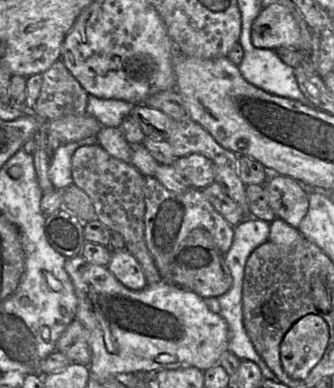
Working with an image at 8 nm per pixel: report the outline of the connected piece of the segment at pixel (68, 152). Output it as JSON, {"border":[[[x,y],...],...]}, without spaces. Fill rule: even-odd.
{"border":[[[96,138],[61,144],[50,161],[48,176],[56,190],[63,191],[73,185],[71,160],[75,150],[81,146],[97,144]]]}

